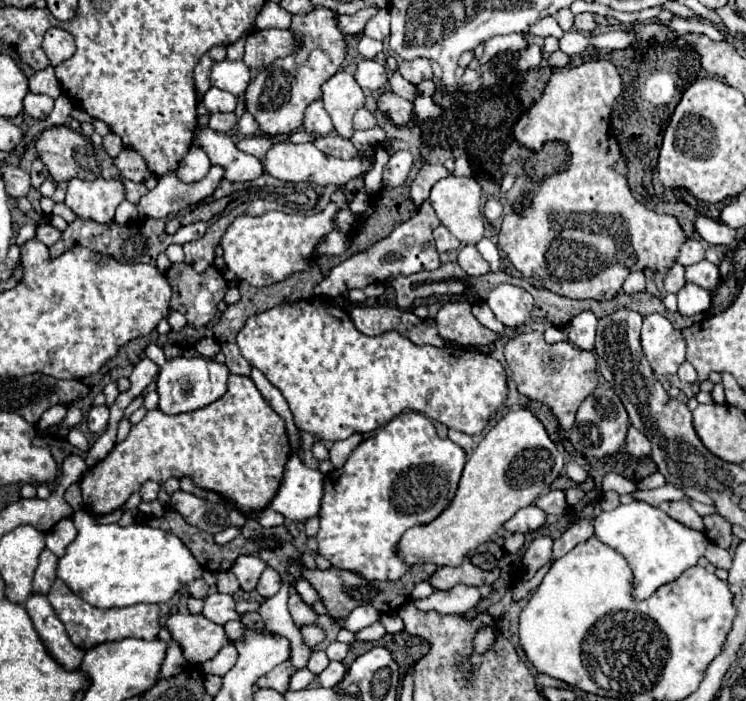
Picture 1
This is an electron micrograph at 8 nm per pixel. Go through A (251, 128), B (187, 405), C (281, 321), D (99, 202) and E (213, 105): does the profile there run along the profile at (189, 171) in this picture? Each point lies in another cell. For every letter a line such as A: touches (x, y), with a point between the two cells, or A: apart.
A: apart
B: apart
C: apart
D: apart
E: apart

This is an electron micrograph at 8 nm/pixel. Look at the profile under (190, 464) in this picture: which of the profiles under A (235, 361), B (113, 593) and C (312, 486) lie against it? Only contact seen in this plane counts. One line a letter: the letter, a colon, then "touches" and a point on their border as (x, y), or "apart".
A: touches (240, 375)
B: touches (88, 511)
C: touches (280, 480)

